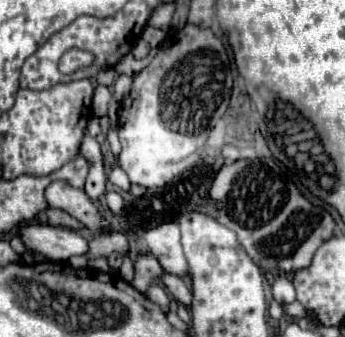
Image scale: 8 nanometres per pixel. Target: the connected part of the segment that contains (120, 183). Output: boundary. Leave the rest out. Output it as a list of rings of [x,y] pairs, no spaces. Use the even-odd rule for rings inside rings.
[[[118,166],[113,167],[108,180],[121,190],[129,191],[130,189],[131,183],[126,173]]]

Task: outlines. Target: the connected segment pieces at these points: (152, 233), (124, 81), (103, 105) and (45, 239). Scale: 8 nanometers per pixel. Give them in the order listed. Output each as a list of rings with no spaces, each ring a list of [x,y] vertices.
[[[163,223],[159,227],[153,227],[145,233],[145,243],[149,251],[159,259],[161,267],[177,275],[179,279],[189,277],[189,263],[183,255],[183,245],[181,245],[181,233],[177,223]]]
[[[119,75],[119,77],[117,77],[117,81],[115,81],[113,99],[115,99],[115,101],[125,99],[125,97],[127,97],[127,93],[129,93],[129,89],[131,89],[131,77],[129,77],[129,75]]]
[[[99,85],[95,89],[95,95],[93,95],[93,113],[95,115],[105,115],[107,113],[107,105],[109,105],[109,99],[111,99],[111,91],[109,87],[105,85]]]
[[[29,223],[19,233],[23,245],[51,261],[67,261],[73,255],[87,253],[87,239],[65,227]]]

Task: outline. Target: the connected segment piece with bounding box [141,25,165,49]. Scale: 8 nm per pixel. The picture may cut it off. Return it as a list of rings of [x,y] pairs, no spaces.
[[[145,27],[143,29],[143,33],[141,33],[141,37],[153,47],[153,49],[157,49],[159,45],[161,45],[161,41],[163,41],[163,37],[165,37],[165,33],[163,31],[159,31],[159,29],[155,29],[155,27]]]

